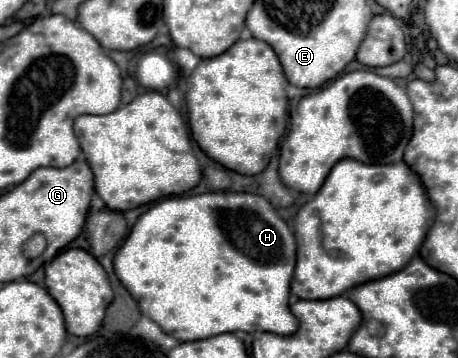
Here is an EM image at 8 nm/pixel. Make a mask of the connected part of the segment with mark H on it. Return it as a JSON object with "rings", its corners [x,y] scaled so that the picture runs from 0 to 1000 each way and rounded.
{"rings":[[[441,539],[441,545],[419,545],[419,550],[367,550],[345,561],[336,578],[328,578],[319,595],[310,595],[288,634],[284,656],[258,696],[249,718],[249,757],[266,796],[288,818],[288,830],[301,841],[301,858],[310,880],[328,885],[336,902],[354,913],[358,930],[393,947],[393,953],[432,953],[432,947],[454,947],[480,930],[511,930],[511,925],[590,925],[603,936],[638,936],[651,919],[646,885],[638,885],[633,858],[629,858],[629,830],[633,830],[633,779],[642,757],[642,729],[646,729],[646,673],[629,628],[607,606],[598,578],[568,545],[546,545],[546,539]]]}

